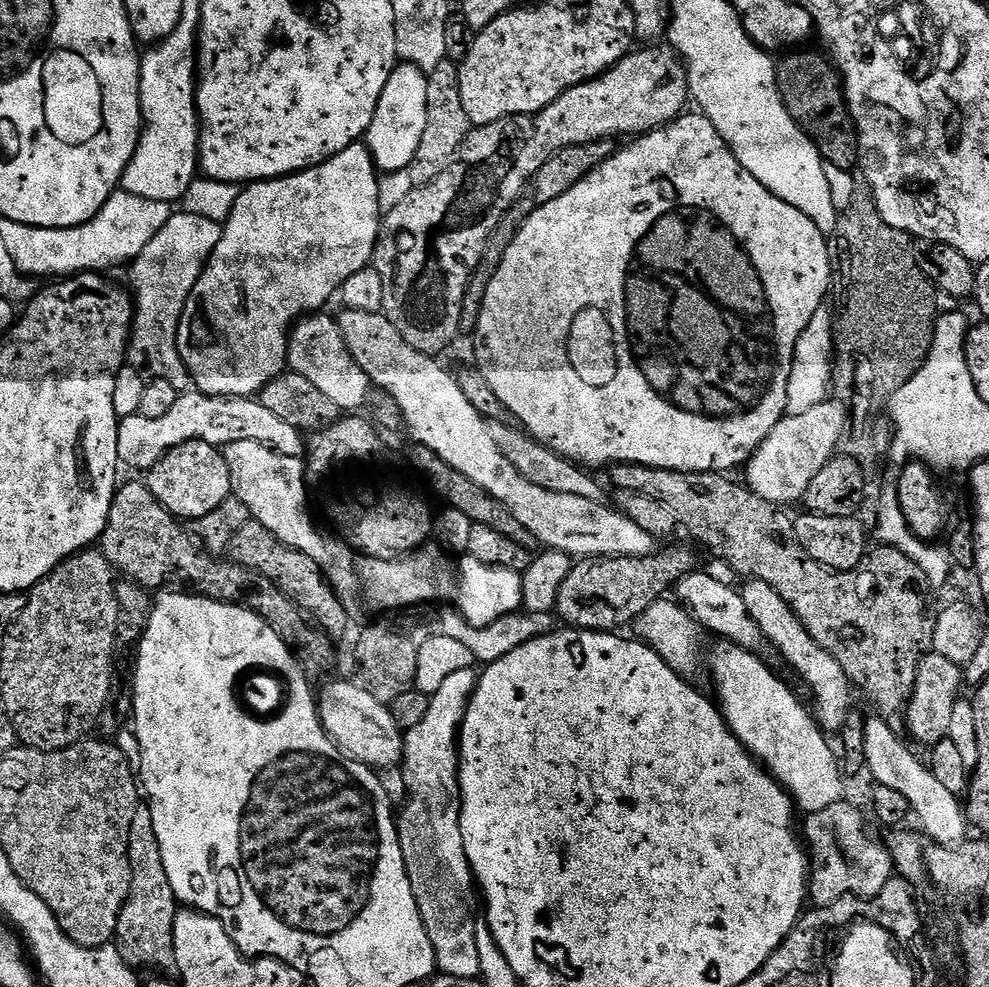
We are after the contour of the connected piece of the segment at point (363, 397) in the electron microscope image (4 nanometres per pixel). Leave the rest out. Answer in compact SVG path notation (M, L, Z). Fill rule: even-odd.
M309 315L293 327L288 342L287 367L302 374L302 378L307 378L313 386L318 386L318 390L322 390L322 394L327 394L345 413L352 414L360 410L364 403L369 403L368 395L374 392L374 385L362 370L362 366L354 362L342 338L339 323L333 317L331 320L324 315Z

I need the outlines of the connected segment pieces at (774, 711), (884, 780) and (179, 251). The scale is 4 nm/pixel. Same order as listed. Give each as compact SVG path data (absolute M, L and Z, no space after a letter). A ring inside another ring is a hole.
M728 642L716 653L710 656L710 680L716 683L716 692L720 695L718 707L724 713L724 721L729 730L744 743L744 747L756 757L757 761L773 778L788 791L795 807L801 808L801 813L821 812L826 806L834 806L845 795L846 781L842 775L842 764L838 752L828 745L829 737L823 728L816 723L816 717L800 705L800 700L756 657L755 651L747 648L737 648Z
M883 718L869 719L864 726L866 734L867 775L873 776L877 785L888 786L906 798L911 808L911 815L920 819L919 827L923 835L935 844L947 848L959 848L969 839L970 825L965 805L961 797L950 794L942 787L942 782L934 778L931 767L924 764L903 744L901 733L895 732ZM924 827L924 828L923 828Z
M177 211L166 226L154 236L130 265L131 291L134 293L134 319L132 339L128 341L127 359L131 367L147 370L157 380L170 382L181 394L189 391L188 367L182 362L178 350L178 330L186 302L194 290L208 259L216 252L224 233L221 222L198 218L198 214Z

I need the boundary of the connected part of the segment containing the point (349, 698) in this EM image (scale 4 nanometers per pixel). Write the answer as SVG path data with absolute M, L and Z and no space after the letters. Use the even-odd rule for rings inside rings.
M332 680L318 692L318 711L326 734L347 760L373 770L394 768L404 758L404 732L394 722L392 709L378 702L359 682Z

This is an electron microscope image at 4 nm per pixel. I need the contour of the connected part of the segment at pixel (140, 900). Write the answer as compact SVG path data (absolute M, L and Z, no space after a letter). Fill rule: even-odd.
M137 806L134 810L134 822L130 822L130 894L122 906L122 914L118 918L114 947L118 954L133 970L140 970L145 964L148 968L156 968L159 964L173 963L172 959L172 931L174 930L174 918L178 911L178 901L174 894L174 886L170 886L170 877L166 874L166 862L162 862L162 850L158 846L158 834L154 834L154 818L152 811L147 806Z

